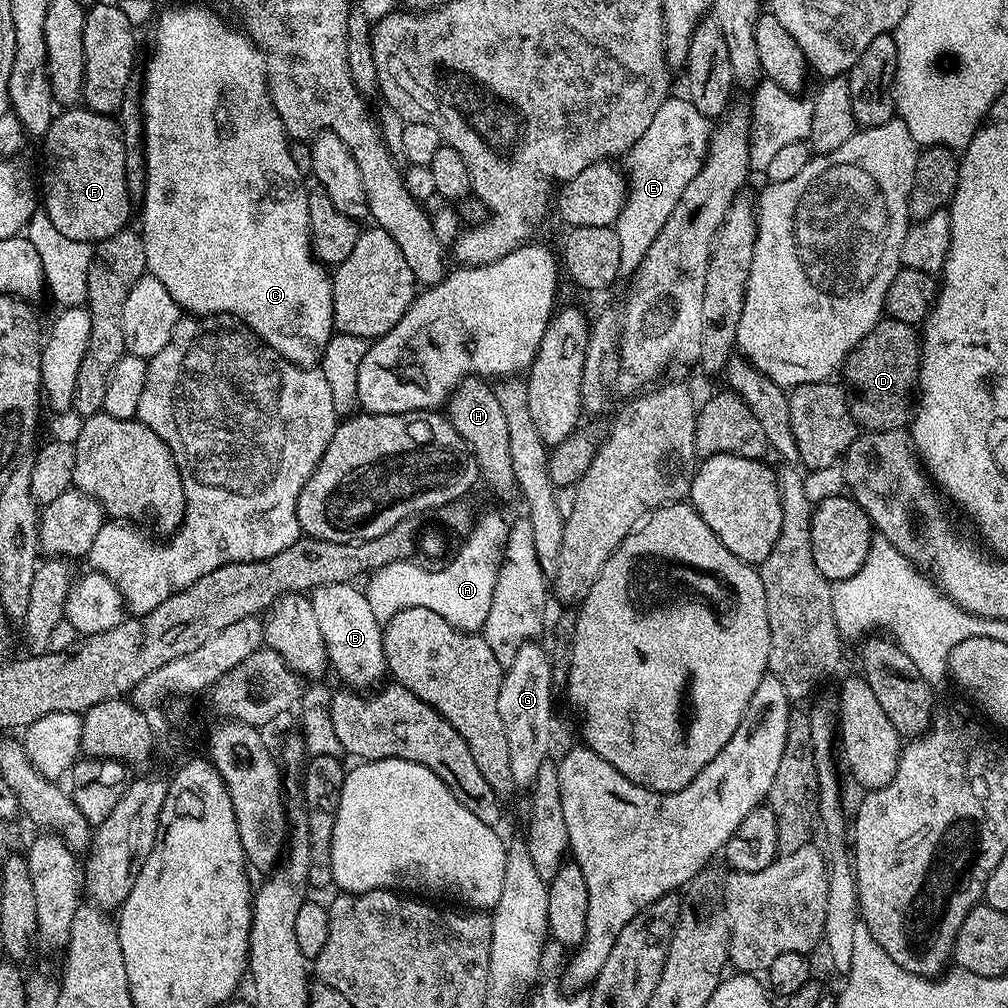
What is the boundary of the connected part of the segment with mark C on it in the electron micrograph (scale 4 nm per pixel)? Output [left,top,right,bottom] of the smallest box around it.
[139,4,334,368]

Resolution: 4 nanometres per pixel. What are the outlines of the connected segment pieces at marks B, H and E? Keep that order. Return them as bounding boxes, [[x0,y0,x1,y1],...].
[[310,582,388,690],[446,378,517,496],[614,94,713,278]]

